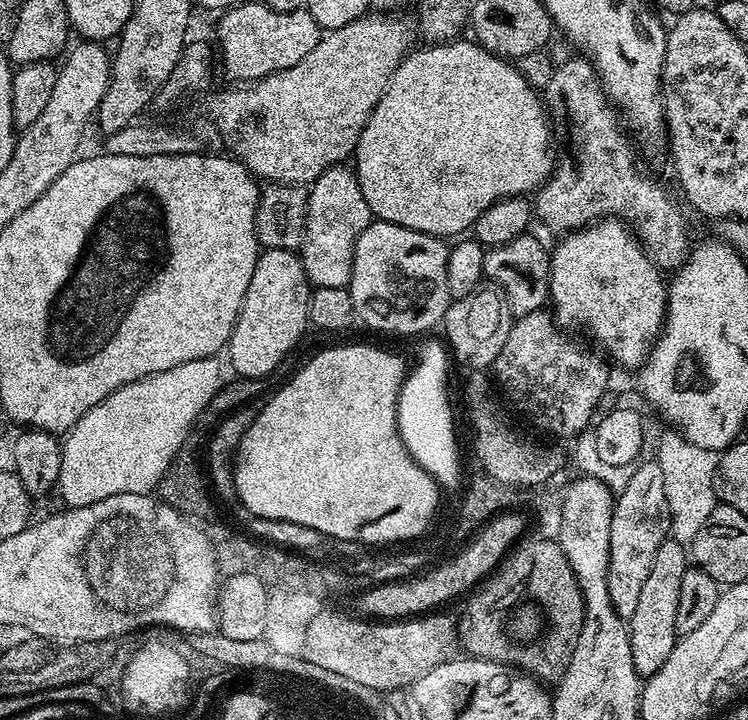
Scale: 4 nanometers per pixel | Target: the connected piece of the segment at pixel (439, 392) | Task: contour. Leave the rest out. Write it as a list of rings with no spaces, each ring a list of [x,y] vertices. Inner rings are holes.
[[[423,337],[414,352],[416,364],[407,371],[396,403],[396,427],[413,460],[418,459],[418,446],[460,446],[454,430],[452,408],[448,398],[448,372],[451,353],[443,339]]]

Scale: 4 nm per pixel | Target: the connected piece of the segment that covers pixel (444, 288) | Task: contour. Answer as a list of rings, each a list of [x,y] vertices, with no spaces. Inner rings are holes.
[[[373,219],[372,223],[366,226],[366,230],[362,230],[362,234],[358,234],[358,242],[354,246],[354,266],[352,267],[350,282],[347,287],[350,298],[354,302],[354,310],[356,311],[359,323],[364,323],[366,327],[373,328],[376,332],[397,332],[400,336],[414,336],[413,338],[427,333],[429,331],[427,328],[432,328],[435,324],[437,327],[443,321],[450,303],[450,293],[448,283],[446,282],[446,274],[448,273],[448,249],[449,245],[441,237],[431,236],[418,230],[410,230],[406,226],[398,226],[394,222]]]

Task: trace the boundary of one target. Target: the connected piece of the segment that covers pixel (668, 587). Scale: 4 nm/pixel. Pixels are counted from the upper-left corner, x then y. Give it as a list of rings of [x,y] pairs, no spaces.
[[[673,538],[658,546],[658,554],[654,554],[654,563],[650,565],[650,575],[642,585],[642,595],[638,597],[638,606],[634,614],[626,621],[630,638],[630,658],[634,658],[634,670],[642,678],[654,675],[662,670],[662,662],[670,658],[670,650],[674,650],[677,642],[676,615],[678,614],[678,593],[682,590],[682,574],[690,566],[690,556],[685,545]]]

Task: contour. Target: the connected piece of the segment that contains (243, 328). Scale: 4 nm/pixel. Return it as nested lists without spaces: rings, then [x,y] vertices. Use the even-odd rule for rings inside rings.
[[[265,248],[261,251],[258,262],[254,266],[254,278],[250,278],[250,286],[246,290],[244,295],[244,301],[240,307],[240,313],[236,319],[236,325],[232,331],[232,336],[228,339],[226,345],[226,356],[233,366],[235,375],[240,378],[268,378],[268,375],[283,362],[284,359],[288,356],[288,351],[299,342],[300,339],[304,336],[304,331],[309,331],[310,321],[308,318],[308,298],[310,295],[310,285],[308,283],[308,275],[304,269],[304,264],[300,260],[299,255],[291,248]]]

